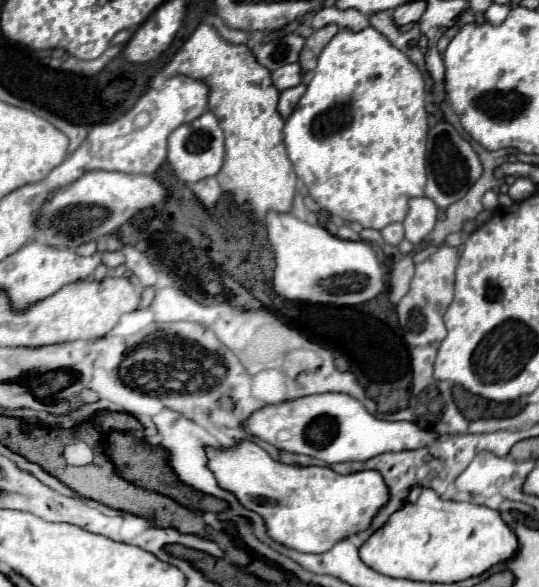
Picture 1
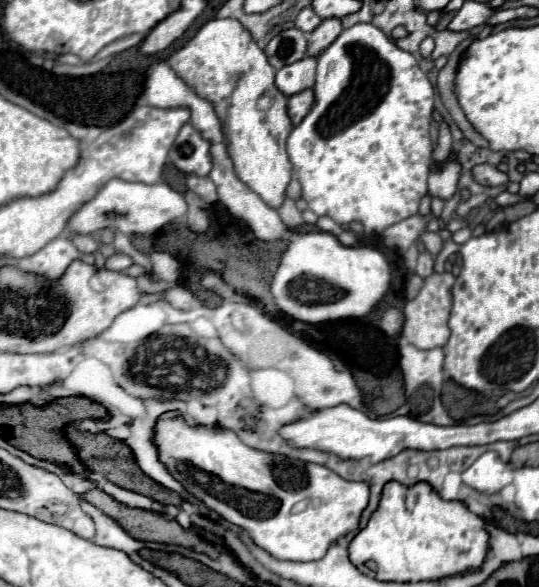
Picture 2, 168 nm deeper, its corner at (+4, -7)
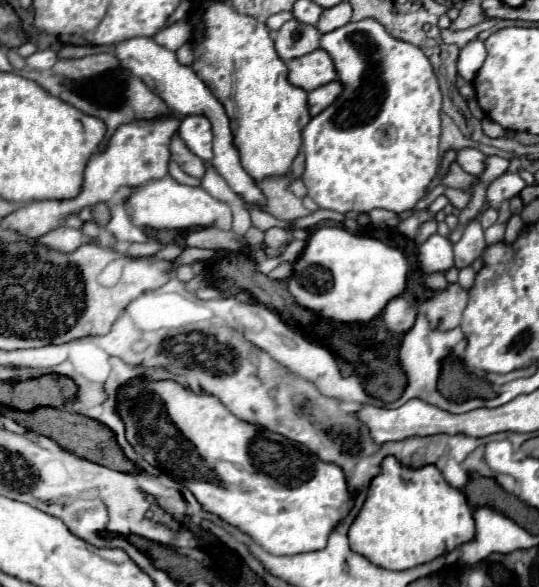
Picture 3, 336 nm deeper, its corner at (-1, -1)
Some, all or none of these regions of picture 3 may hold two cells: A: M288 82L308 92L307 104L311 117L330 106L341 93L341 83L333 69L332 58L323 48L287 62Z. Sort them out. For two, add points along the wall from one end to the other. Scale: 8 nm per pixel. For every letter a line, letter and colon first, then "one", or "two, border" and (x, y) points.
A: two, border (336, 79), (323, 83), (308, 92)

